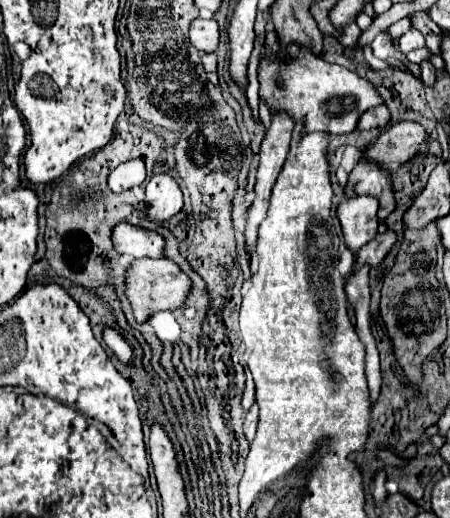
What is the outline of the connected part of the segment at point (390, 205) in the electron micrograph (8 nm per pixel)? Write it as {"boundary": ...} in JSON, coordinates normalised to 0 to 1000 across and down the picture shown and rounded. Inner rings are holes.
{"boundary":[[[796,313],[787,328],[773,336],[773,355],[764,363],[764,378],[827,378],[840,386],[840,421],[853,425],[876,405],[876,371],[867,355],[867,340],[844,320]]]}

